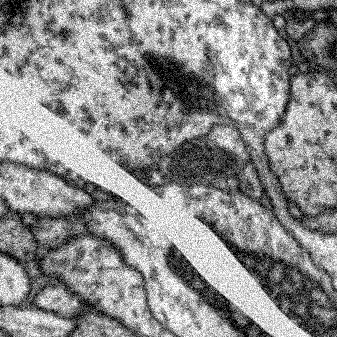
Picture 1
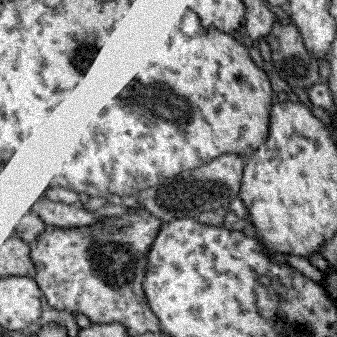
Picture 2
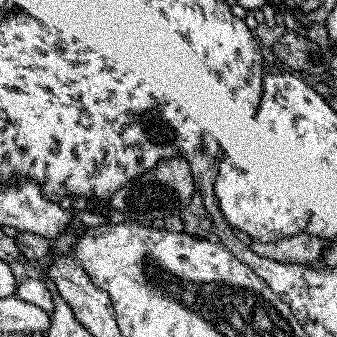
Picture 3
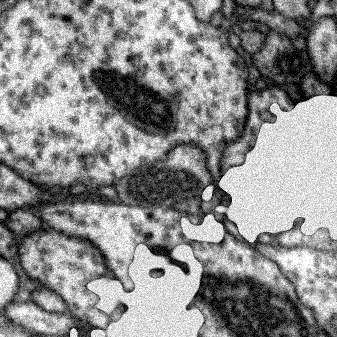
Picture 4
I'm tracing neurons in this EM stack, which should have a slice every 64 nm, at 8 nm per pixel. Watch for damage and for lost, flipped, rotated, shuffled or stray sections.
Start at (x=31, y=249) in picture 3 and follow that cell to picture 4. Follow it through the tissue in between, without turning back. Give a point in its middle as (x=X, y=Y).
(x=23, y=222)

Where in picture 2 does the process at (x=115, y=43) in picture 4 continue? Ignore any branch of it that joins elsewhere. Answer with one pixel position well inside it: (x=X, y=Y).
(x=142, y=93)

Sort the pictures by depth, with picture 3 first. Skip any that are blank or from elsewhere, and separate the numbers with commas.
3, 1, 4, 2

